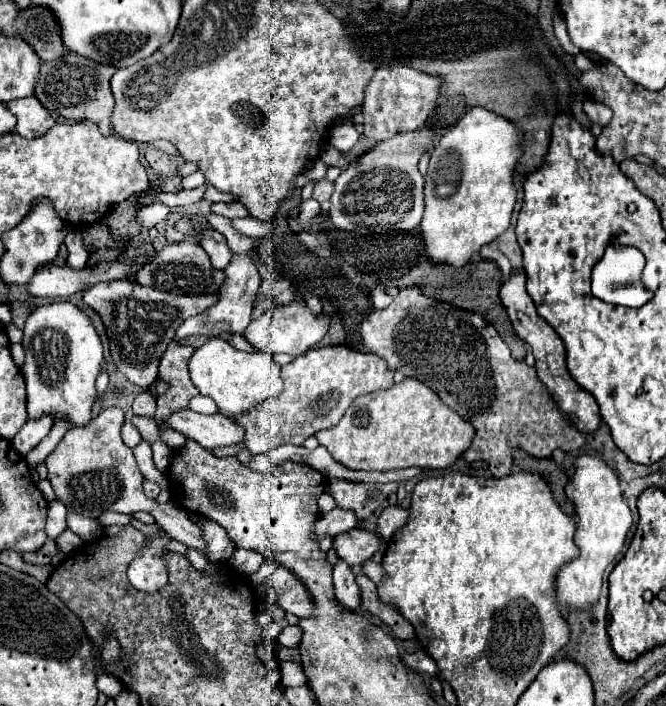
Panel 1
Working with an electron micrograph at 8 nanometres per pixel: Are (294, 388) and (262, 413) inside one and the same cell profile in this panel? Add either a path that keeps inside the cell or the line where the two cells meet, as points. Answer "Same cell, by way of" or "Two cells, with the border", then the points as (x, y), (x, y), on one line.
Same cell, by way of (281, 408)

